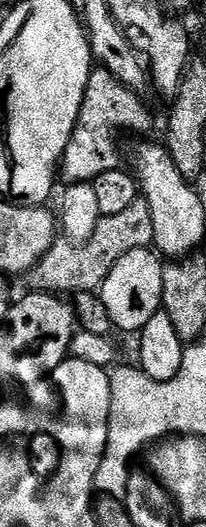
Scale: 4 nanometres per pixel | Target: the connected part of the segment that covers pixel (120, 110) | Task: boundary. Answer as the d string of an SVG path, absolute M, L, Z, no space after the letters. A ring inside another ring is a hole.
M105 68L93 69L82 100L80 120L70 136L70 144L60 163L59 173L65 183L95 183L98 176L121 169L120 134L144 134L152 126L152 114L133 87L125 86Z

